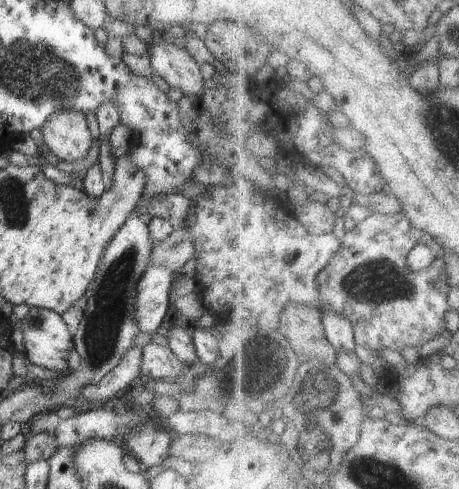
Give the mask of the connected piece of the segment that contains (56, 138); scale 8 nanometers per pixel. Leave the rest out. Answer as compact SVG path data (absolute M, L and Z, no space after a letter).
M58 110L40 128L50 152L59 160L74 162L88 156L94 138L88 129L86 115L78 110Z

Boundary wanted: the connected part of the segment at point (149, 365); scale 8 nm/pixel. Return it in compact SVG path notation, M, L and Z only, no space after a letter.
M154 342L146 344L142 348L142 368L140 370L143 379L174 381L184 374L188 367L168 348Z

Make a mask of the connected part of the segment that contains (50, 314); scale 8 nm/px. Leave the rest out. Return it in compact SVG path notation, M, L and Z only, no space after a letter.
M29 307L27 316L19 325L24 336L22 352L32 363L68 375L68 360L65 357L73 349L72 334L62 316L56 312Z

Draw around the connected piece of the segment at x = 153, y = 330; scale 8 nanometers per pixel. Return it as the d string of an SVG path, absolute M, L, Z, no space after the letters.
M149 266L142 274L142 278L138 280L138 284L136 284L136 302L132 306L136 306L134 308L134 318L136 318L136 324L138 324L140 332L152 335L161 332L160 324L164 322L164 318L168 314L168 308L170 308L170 287L175 284L175 275L176 273L172 272L170 268Z

